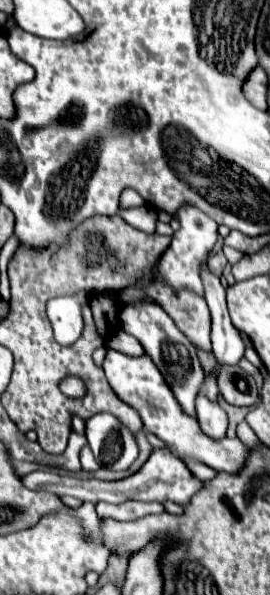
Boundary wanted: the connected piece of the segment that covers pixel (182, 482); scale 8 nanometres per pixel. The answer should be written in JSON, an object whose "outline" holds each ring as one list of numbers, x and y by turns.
{"outline":[[163,447,163,449,153,449,149,459,145,461,145,465,125,477,125,479,119,479,119,481,101,481,101,479,77,479,77,477,67,477,67,475,57,475,57,473,49,473,49,471,33,471,29,475,25,475,21,479,21,483,27,487,27,489,35,489,35,491,49,491,49,493,55,493,55,495,71,495,71,497,77,497,81,501,91,501,91,503,97,503,97,501,109,501,109,503,123,503,123,501,129,501,129,499,135,499,135,501,159,501,159,503,165,503,165,501,173,501,173,503,179,503,179,505,187,505,191,501,191,497,203,489,203,481,197,479,189,467,169,449,169,447]]}

